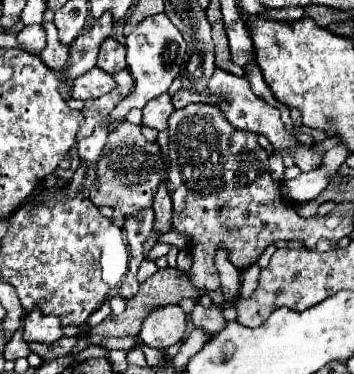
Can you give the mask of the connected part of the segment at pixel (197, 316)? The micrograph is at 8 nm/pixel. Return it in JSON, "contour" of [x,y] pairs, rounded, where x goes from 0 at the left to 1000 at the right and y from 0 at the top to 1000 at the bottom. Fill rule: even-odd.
{"contour":[[[556,810],[551,826],[540,832],[540,858],[551,874],[568,874],[573,885],[585,885],[590,901],[602,901],[602,890],[613,890],[619,880],[636,880],[636,869],[641,869],[641,858],[624,837],[624,821],[596,816],[585,826],[568,810]]]}

